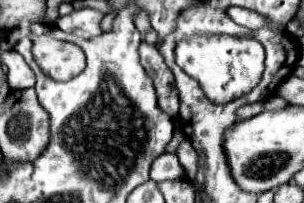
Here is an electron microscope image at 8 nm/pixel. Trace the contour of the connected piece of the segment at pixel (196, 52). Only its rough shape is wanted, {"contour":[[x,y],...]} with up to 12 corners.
{"contour":[[195,34],[177,64],[217,104],[257,86],[265,60],[253,36]]}

